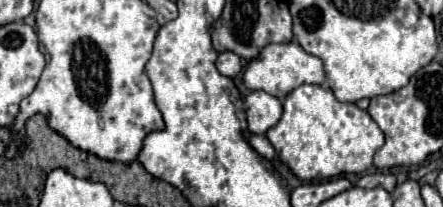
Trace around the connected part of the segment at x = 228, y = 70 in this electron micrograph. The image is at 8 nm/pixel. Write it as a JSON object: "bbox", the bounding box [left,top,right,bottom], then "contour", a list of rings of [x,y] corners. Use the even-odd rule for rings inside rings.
{"bbox":[215,51,241,77],"contour":[[[223,51],[223,53],[219,53],[215,65],[217,65],[217,71],[221,75],[235,77],[241,71],[241,57],[235,55],[235,53],[231,53],[231,51]]]}

